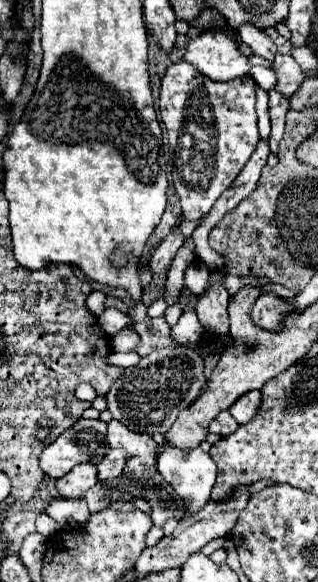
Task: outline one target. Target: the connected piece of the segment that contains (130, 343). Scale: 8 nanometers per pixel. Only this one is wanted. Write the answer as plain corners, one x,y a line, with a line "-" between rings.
131,325
121,329
115,337
111,337
111,341
115,343
117,351
133,351
141,343
141,337
139,337
139,333

